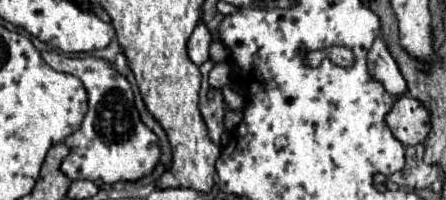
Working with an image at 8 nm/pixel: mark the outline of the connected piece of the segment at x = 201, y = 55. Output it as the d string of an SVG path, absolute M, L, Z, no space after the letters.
M200 22L194 28L194 32L192 32L190 40L188 40L188 56L190 56L190 60L194 64L198 64L198 66L204 64L210 58L210 54L208 54L210 44L212 44L212 34L210 34L208 26L204 22Z

